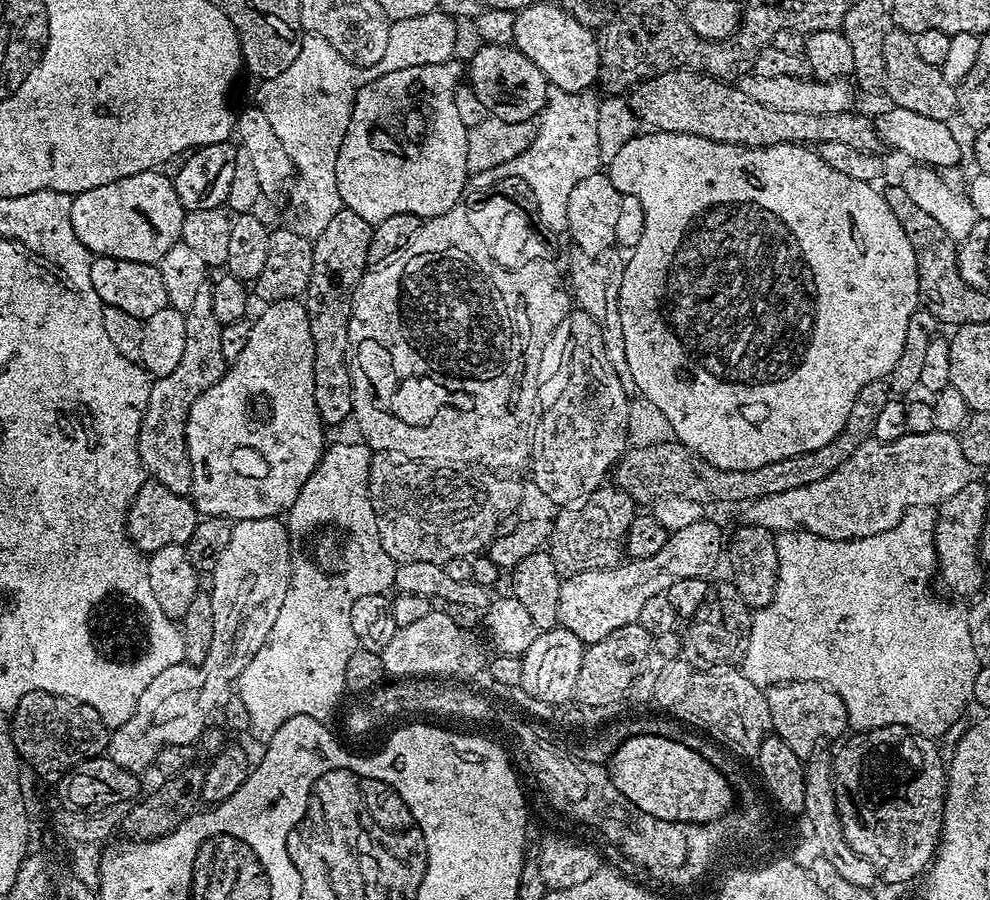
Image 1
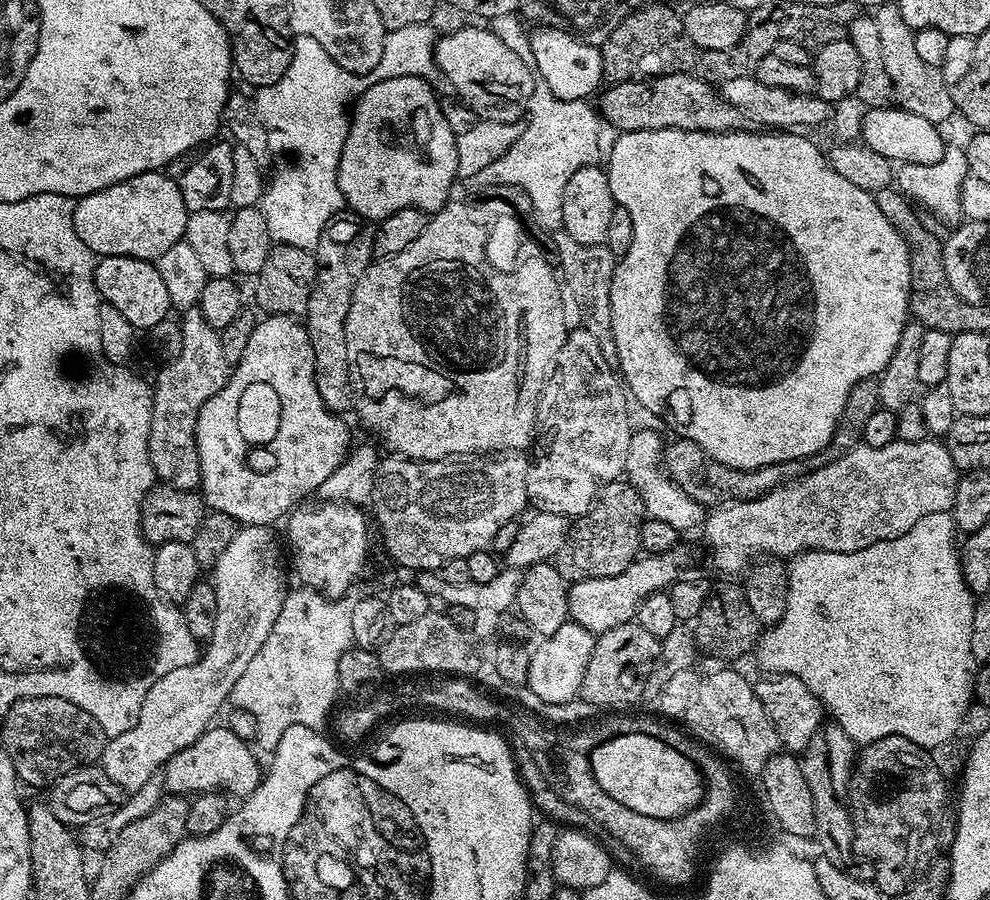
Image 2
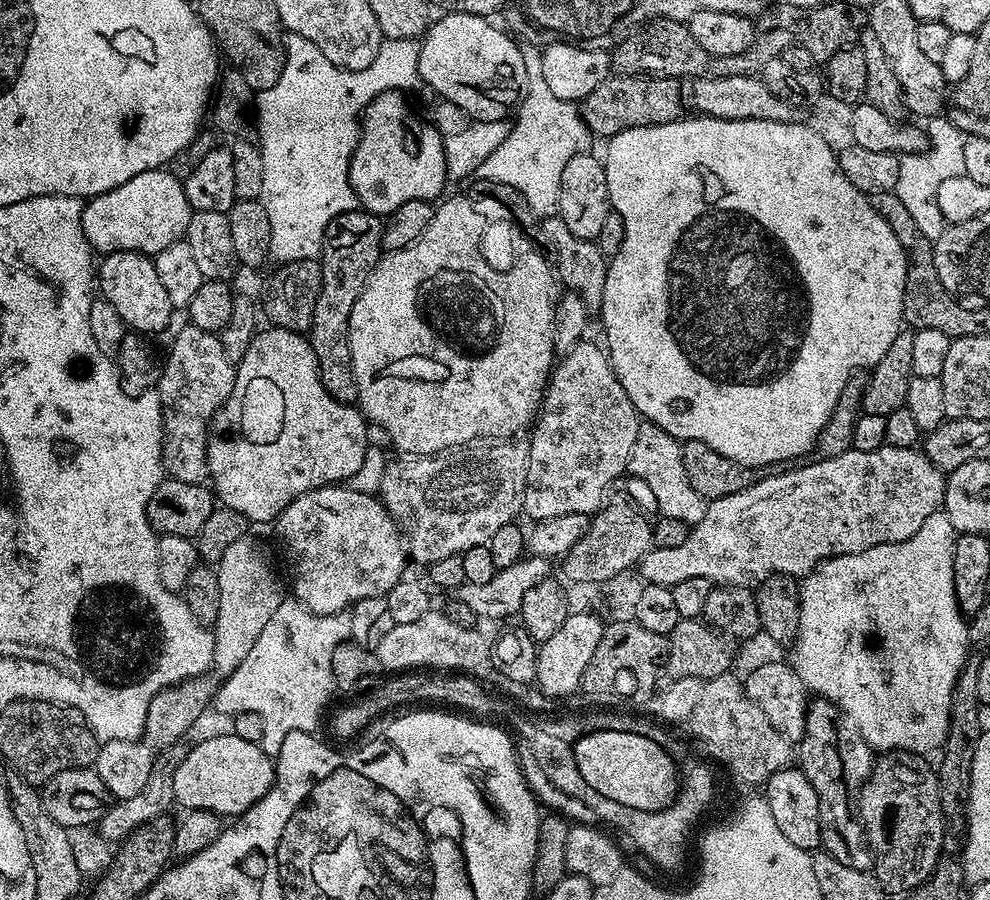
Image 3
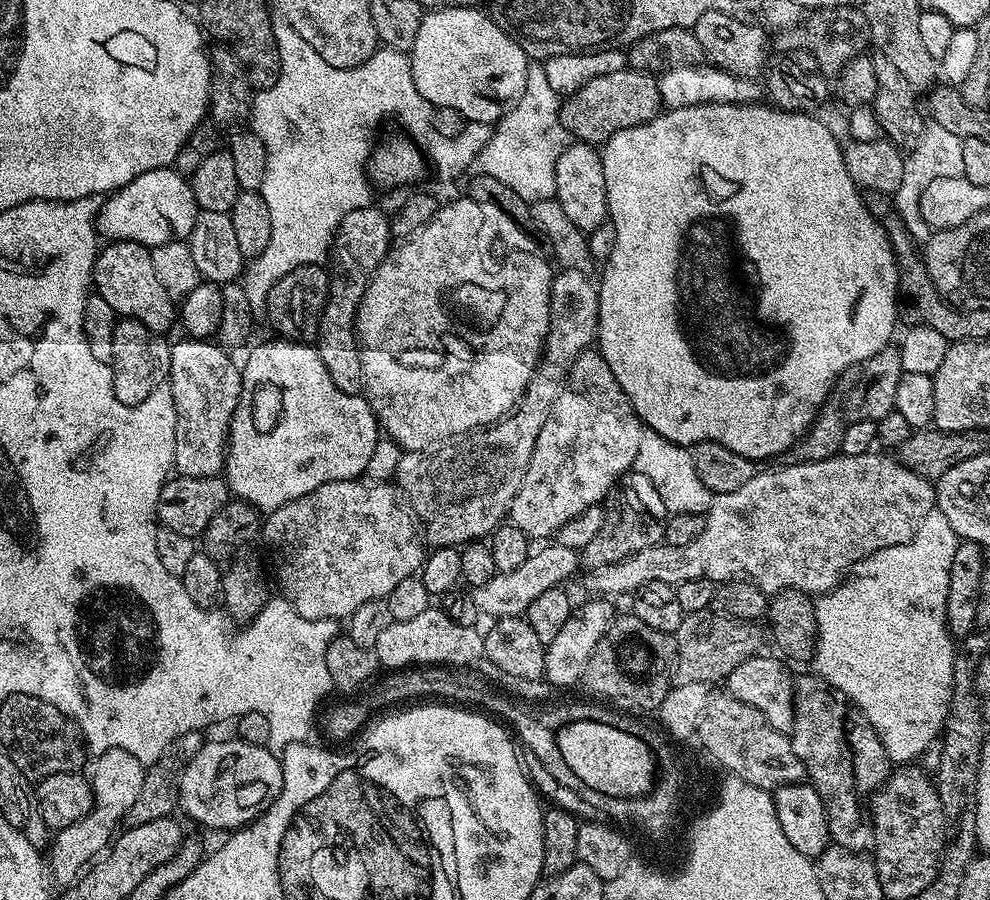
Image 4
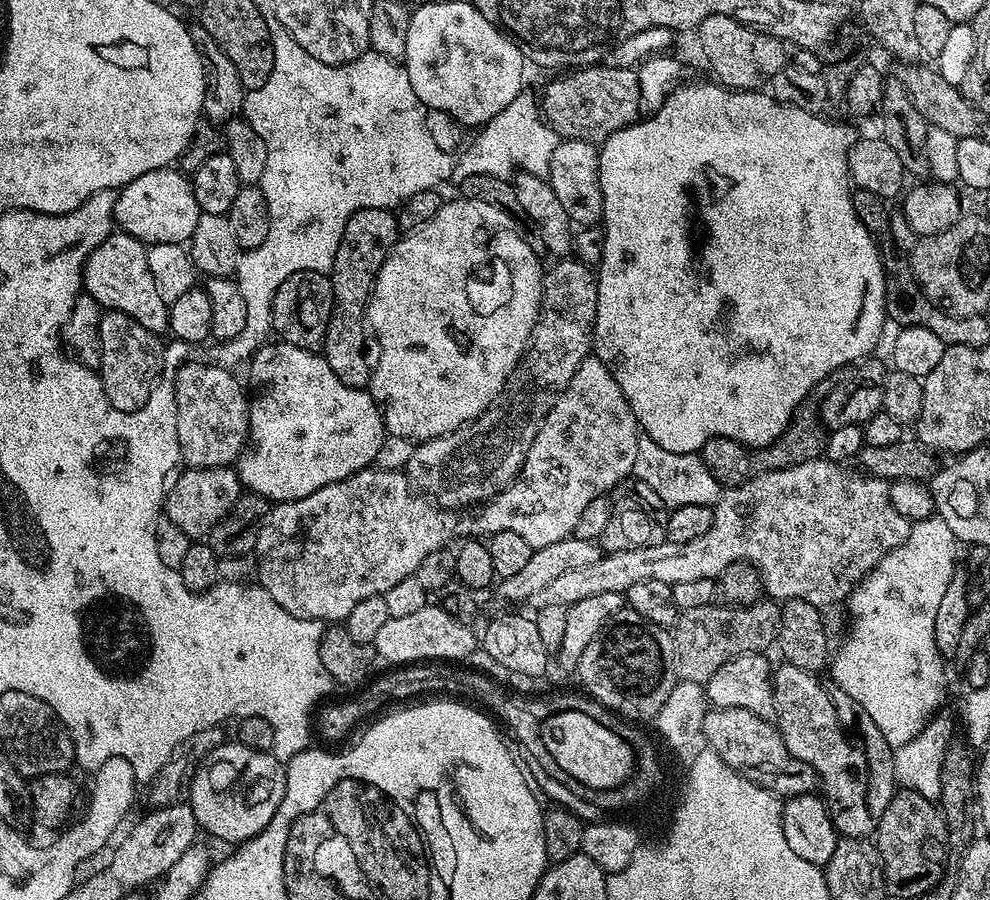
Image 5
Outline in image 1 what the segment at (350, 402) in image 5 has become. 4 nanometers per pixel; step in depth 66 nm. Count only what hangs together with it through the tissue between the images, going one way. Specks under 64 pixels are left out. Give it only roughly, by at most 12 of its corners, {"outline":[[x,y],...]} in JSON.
{"outline":[[274,300],[190,406],[190,499],[287,513],[326,447],[308,309]]}

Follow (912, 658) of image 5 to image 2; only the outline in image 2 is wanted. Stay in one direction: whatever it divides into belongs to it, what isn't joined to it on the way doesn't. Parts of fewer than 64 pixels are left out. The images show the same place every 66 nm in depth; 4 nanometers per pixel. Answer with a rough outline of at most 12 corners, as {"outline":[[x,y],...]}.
{"outline":[[951,511],[801,552],[760,664],[858,746],[973,703]]}

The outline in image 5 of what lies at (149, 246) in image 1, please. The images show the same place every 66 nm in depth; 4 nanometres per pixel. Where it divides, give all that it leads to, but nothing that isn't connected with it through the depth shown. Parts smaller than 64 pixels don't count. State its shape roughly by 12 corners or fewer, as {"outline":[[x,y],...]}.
{"outline":[[150,170],[116,193],[115,227],[145,246],[191,241],[191,179]]}

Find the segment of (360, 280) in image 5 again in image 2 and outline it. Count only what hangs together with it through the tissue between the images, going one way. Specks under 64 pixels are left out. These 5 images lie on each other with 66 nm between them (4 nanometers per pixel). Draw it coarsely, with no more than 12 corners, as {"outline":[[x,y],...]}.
{"outline":[[351,210],[322,230],[302,323],[328,409],[353,407],[346,314],[374,257]]}

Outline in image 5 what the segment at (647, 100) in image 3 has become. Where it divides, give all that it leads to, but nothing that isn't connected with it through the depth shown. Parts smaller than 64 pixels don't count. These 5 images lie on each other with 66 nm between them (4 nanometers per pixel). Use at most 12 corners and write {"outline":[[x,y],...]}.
{"outline":[[637,69],[560,74],[538,96],[565,140],[600,146],[642,116]]}

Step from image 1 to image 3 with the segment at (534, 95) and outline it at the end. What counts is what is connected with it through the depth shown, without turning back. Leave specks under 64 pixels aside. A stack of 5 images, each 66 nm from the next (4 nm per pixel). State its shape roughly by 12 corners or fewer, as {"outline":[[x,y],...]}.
{"outline":[[449,12],[422,37],[421,81],[473,121],[528,88],[520,44]]}

